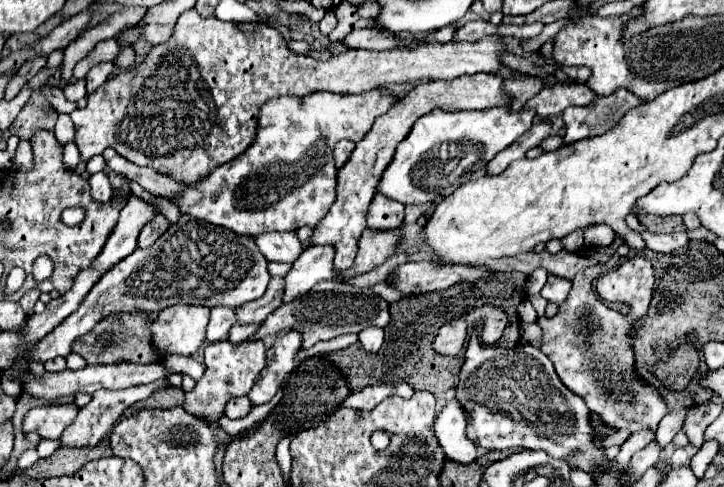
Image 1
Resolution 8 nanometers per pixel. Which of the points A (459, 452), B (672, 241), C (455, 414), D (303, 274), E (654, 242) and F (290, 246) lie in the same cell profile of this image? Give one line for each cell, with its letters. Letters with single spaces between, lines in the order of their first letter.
A C
B E
D
F

